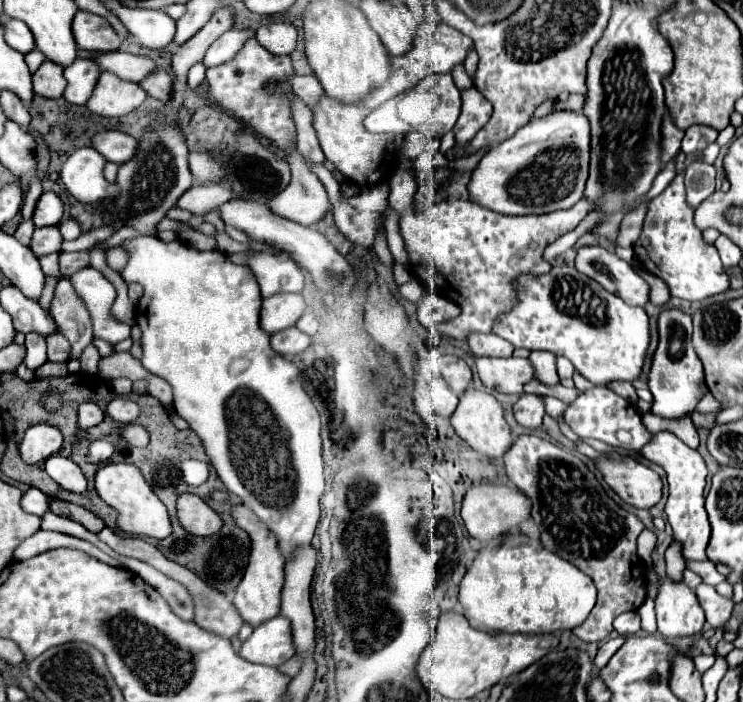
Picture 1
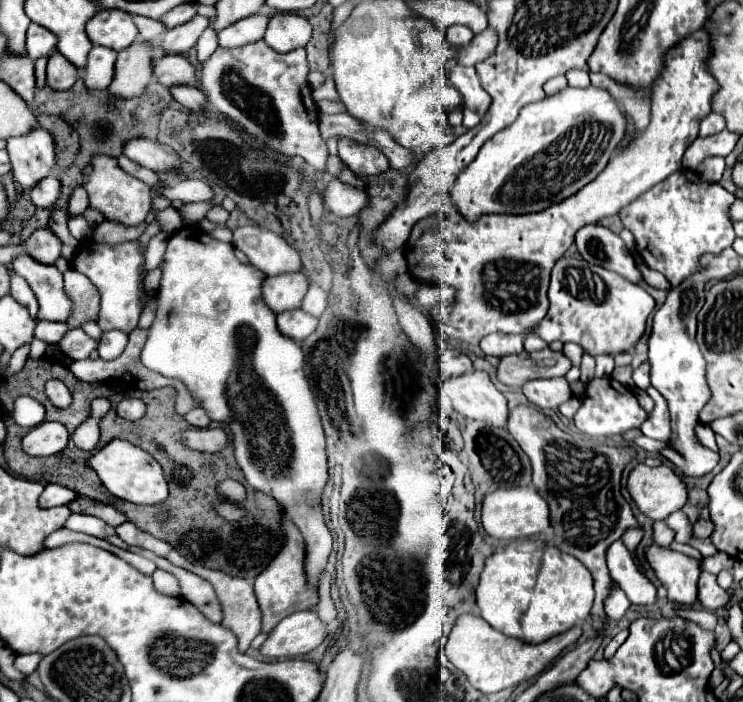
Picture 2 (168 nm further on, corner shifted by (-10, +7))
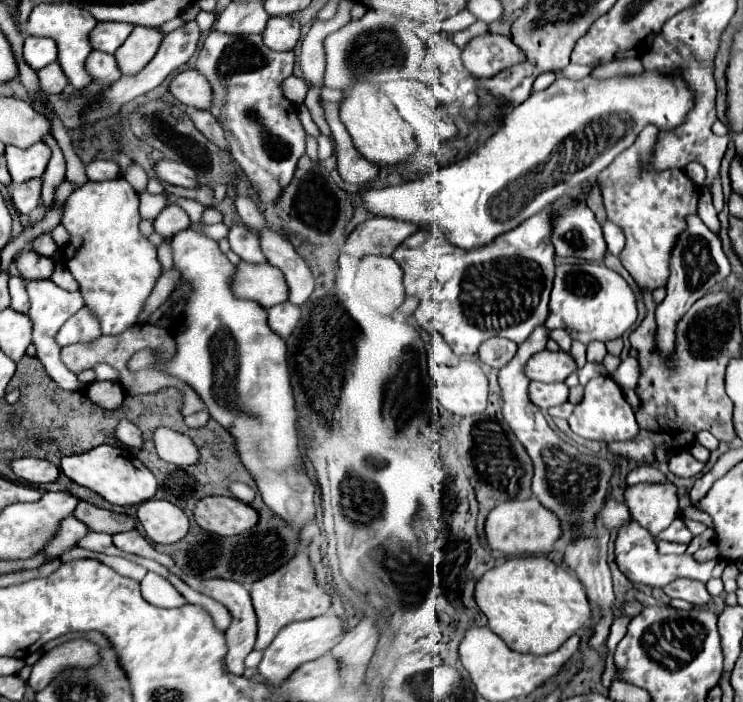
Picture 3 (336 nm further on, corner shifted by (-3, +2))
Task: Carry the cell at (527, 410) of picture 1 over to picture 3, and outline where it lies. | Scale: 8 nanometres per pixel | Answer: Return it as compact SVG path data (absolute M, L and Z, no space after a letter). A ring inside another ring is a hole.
M530 383L530 401L540 409L550 409L554 405L562 405L568 401L566 383Z

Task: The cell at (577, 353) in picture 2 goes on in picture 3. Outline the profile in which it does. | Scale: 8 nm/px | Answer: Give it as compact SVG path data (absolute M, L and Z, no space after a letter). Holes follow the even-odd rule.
M556 329L556 331L552 331L552 333L550 333L550 337L560 345L560 349L564 349L564 351L568 351L568 349L570 349L572 339L570 339L570 335L566 333L566 329Z

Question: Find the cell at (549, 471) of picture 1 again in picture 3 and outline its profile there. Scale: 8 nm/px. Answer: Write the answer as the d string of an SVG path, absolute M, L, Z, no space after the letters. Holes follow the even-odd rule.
M538 325L530 337L518 345L518 351L514 359L500 369L498 381L502 387L502 413L520 443L526 447L528 455L534 463L534 479L532 479L532 493L540 499L540 503L554 511L562 523L562 539L572 541L576 537L584 537L592 533L594 521L598 511L602 509L610 489L610 477L614 471L614 465L608 459L600 459L598 455L586 455L578 451L574 445L562 441L546 423L544 415L536 405L532 405L528 397L528 385L530 379L524 375L526 361L546 349L548 341L548 329L544 325Z

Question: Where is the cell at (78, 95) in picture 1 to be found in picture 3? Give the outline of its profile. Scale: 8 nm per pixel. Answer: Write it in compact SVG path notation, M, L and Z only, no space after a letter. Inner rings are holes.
M92 51L88 61L86 61L86 71L92 75L94 81L98 83L104 83L104 85L110 85L114 81L120 79L120 69L116 65L116 59L114 55L108 55L108 53L102 53L102 51Z

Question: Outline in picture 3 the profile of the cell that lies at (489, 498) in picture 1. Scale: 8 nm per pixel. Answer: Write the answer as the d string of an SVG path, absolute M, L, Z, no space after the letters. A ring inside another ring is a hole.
M532 497L528 501L506 501L494 507L486 519L484 531L488 545L504 555L536 555L552 551L554 543L560 539L560 521L556 521L556 515Z

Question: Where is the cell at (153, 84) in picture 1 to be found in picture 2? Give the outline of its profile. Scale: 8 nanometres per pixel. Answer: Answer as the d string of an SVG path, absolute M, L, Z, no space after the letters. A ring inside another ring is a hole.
M187 84L185 86L175 86L175 88L169 88L169 92L181 106L185 106L189 110L201 110L207 104L205 94L195 86L187 86Z

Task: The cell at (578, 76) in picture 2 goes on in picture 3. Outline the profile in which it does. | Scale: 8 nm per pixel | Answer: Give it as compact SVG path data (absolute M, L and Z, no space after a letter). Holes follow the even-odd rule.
M568 65L568 67L562 69L562 75L568 75L570 79L580 79L580 77L590 75L592 69L594 69L594 67L588 67L588 65L586 65L586 67L584 67L584 65Z

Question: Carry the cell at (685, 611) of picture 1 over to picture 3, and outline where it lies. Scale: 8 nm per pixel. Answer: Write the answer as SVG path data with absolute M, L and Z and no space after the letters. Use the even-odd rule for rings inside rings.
M630 517L628 525L618 527L616 533L616 541L614 541L614 557L616 557L616 565L618 569L632 581L632 583L646 583L650 587L664 587L670 581L674 581L676 577L688 577L707 583L711 578L720 575L720 571L724 571L726 563L716 557L710 561L696 561L692 555L684 553L684 555L660 555L656 551L656 541L654 537L638 525L638 521L634 521Z

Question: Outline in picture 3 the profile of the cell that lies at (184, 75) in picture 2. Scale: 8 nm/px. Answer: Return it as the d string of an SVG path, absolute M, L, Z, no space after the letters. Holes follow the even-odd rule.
M194 69L178 73L170 83L170 93L188 107L204 111L210 111L212 107L212 87L208 85L206 77Z

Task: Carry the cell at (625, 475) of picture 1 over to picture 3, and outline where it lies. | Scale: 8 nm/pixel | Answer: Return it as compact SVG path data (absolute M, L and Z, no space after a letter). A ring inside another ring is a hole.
M640 483L628 487L624 497L630 515L642 527L646 527L652 533L652 537L658 537L658 533L664 531L678 517L678 497L676 487L672 483L668 485Z

